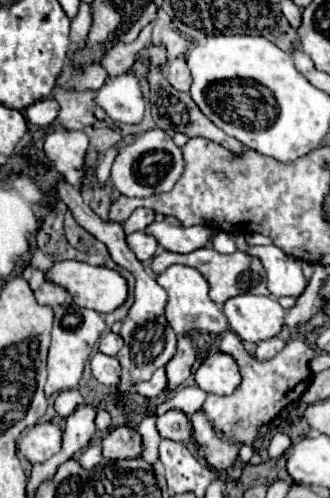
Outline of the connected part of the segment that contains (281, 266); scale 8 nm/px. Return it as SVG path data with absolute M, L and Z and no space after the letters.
M241 233L233 235L235 245L241 251L247 251L251 255L257 255L265 269L267 269L267 287L271 291L273 297L297 297L303 293L303 289L307 287L307 279L303 275L303 261L297 257L291 257L289 253L285 253L283 249L275 247L275 245L263 245L263 247L247 247L245 239Z

